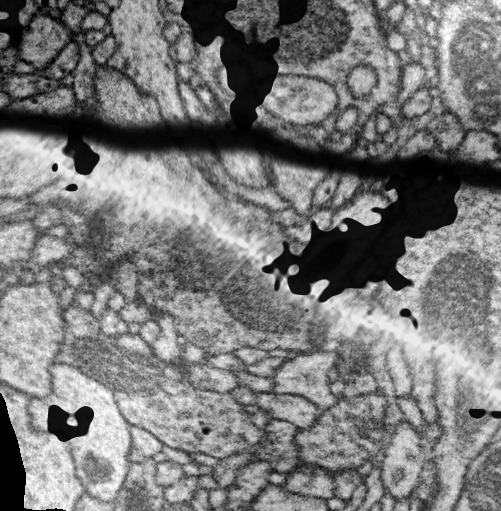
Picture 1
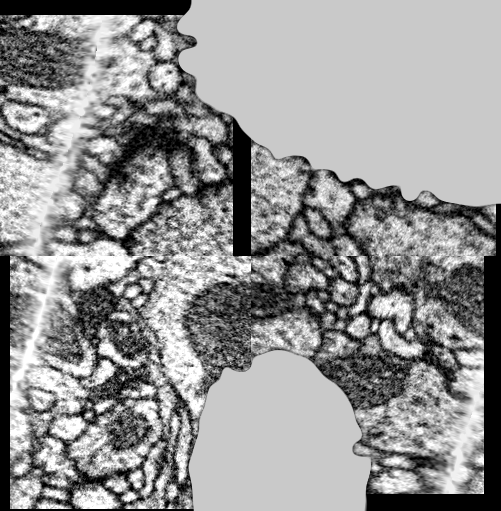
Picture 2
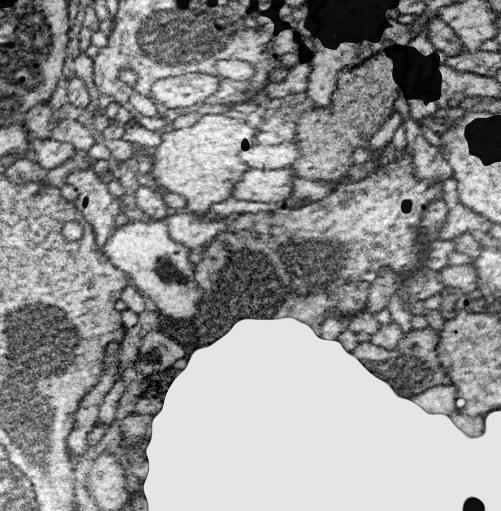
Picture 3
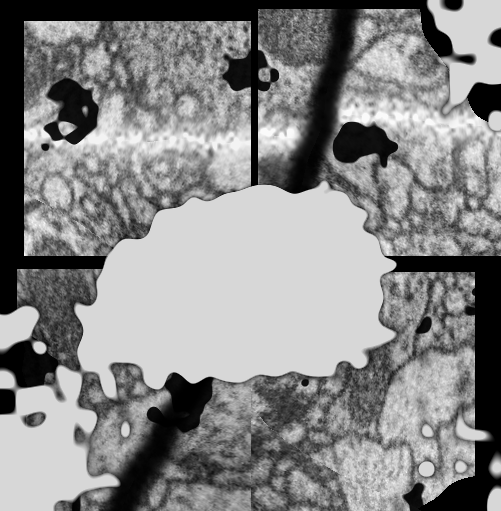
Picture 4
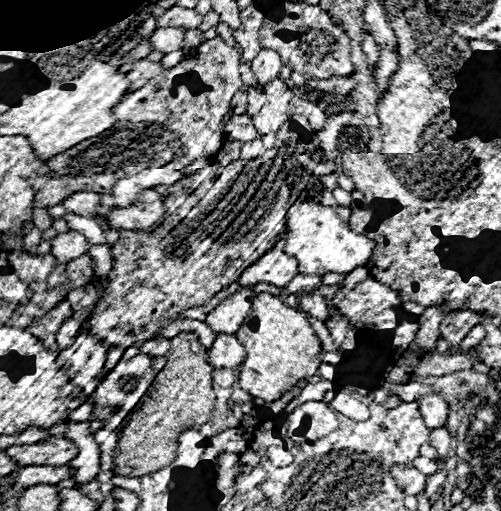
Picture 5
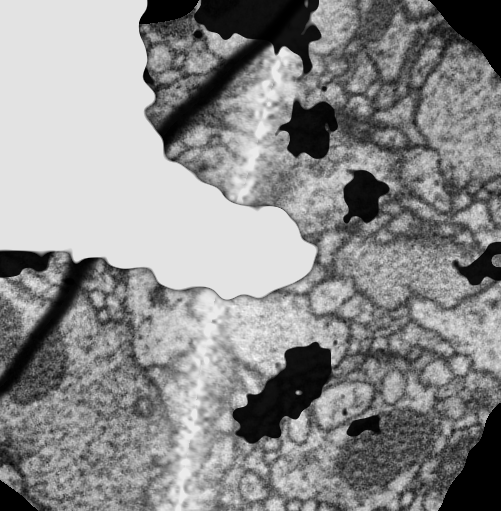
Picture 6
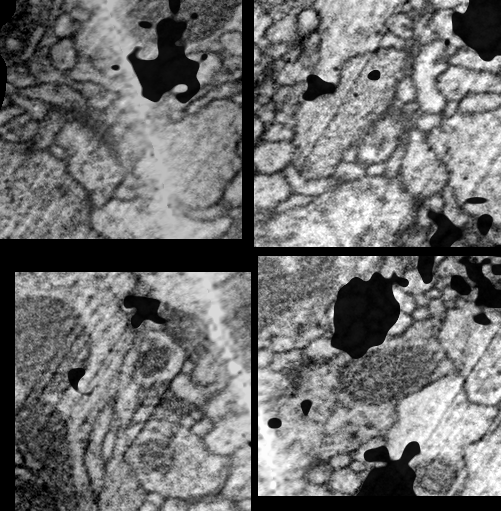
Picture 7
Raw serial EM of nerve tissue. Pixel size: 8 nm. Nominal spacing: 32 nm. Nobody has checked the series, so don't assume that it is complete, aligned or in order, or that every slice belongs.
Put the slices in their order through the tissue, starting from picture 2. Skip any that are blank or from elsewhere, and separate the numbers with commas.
2, 5, 7, 6, 3, 1, 4

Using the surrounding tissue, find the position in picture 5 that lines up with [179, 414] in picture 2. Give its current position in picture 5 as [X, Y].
[381, 58]

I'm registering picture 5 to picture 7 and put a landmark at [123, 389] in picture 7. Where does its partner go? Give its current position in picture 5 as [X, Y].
[370, 112]

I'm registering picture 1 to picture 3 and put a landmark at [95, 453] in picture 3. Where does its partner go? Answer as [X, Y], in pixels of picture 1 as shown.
[413, 432]

